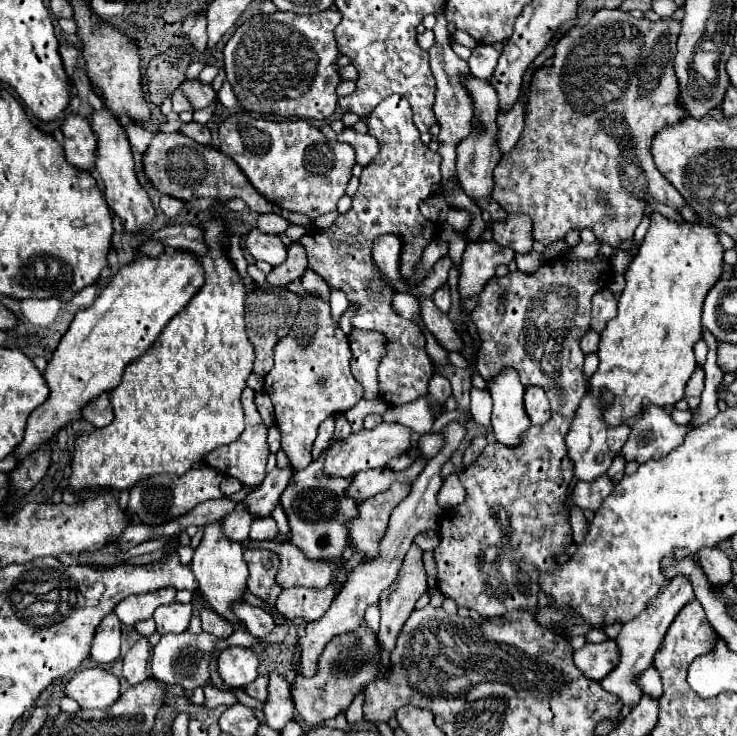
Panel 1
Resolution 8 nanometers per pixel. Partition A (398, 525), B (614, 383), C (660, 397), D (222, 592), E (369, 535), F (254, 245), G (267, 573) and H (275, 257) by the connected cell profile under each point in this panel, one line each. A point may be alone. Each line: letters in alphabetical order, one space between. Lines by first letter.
A
B C
D
E
F H
G

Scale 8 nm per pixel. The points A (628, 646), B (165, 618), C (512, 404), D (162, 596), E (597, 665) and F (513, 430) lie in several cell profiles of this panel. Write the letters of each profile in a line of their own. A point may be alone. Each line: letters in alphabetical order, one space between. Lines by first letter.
A
B
C F
D
E

